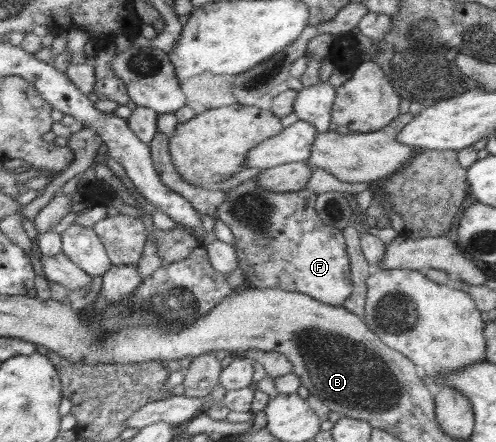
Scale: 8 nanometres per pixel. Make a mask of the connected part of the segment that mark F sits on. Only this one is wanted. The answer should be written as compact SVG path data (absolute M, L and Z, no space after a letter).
M256 178L248 179L226 192L224 202L216 209L221 219L234 235L239 268L250 288L278 288L289 292L308 294L325 304L342 306L352 294L352 279L344 234L341 229L327 226L315 210L317 194L310 190L272 192L258 184Z

